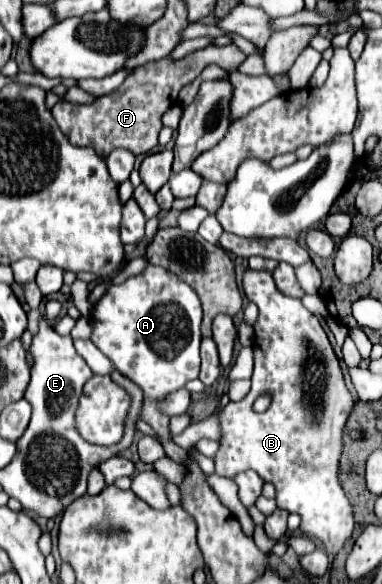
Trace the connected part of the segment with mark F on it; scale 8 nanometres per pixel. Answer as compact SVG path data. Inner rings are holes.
M210 45L206 49L186 55L180 61L172 61L168 57L160 61L150 61L134 69L134 73L124 81L124 85L118 91L98 97L90 105L58 101L52 107L52 115L56 123L60 125L60 129L68 135L72 145L92 147L102 157L106 157L116 147L124 147L132 151L134 155L144 155L158 147L158 133L162 129L160 117L172 107L174 95L184 85L188 85L196 75L200 75L200 71L210 63L216 63L218 67L226 71L228 69L234 71L244 59L246 59L244 53L236 45L224 45L224 47Z

